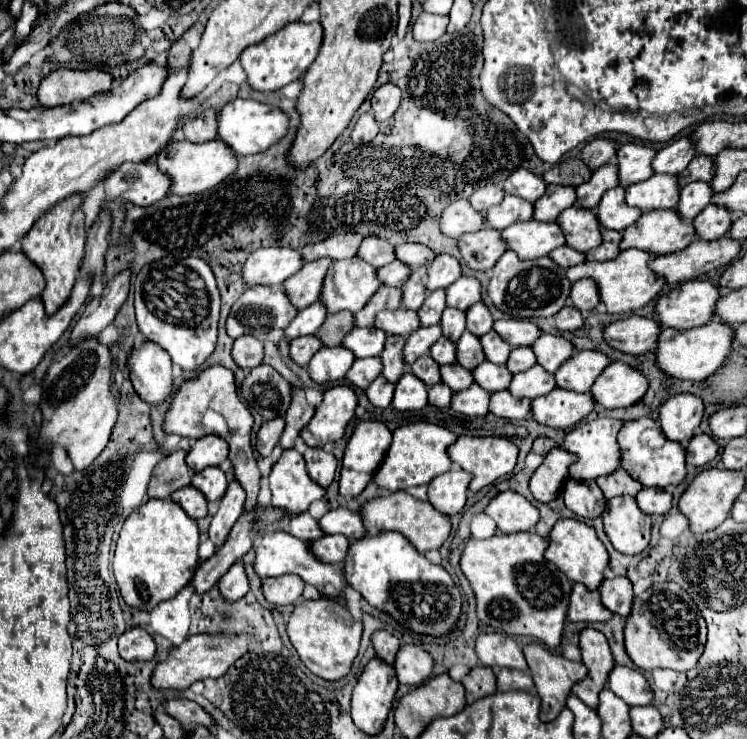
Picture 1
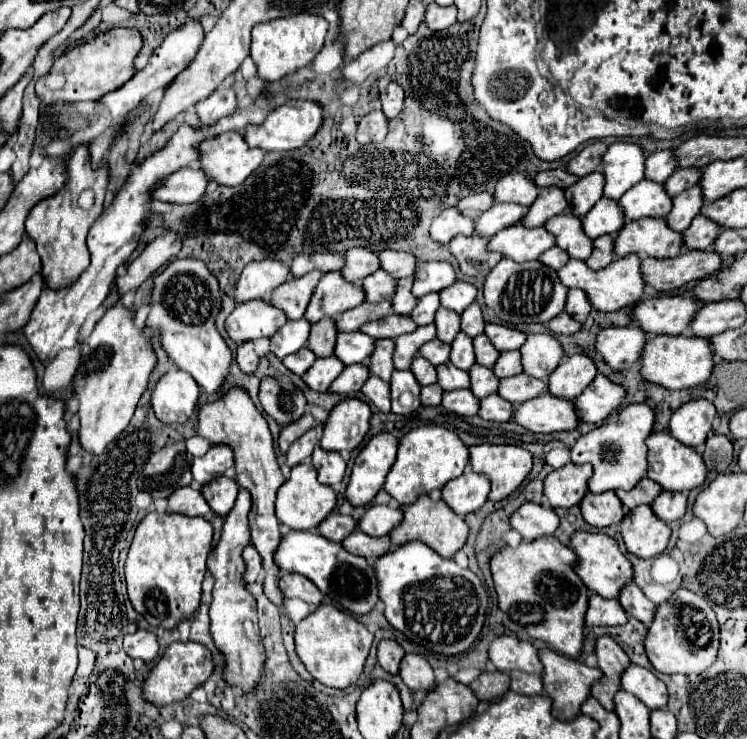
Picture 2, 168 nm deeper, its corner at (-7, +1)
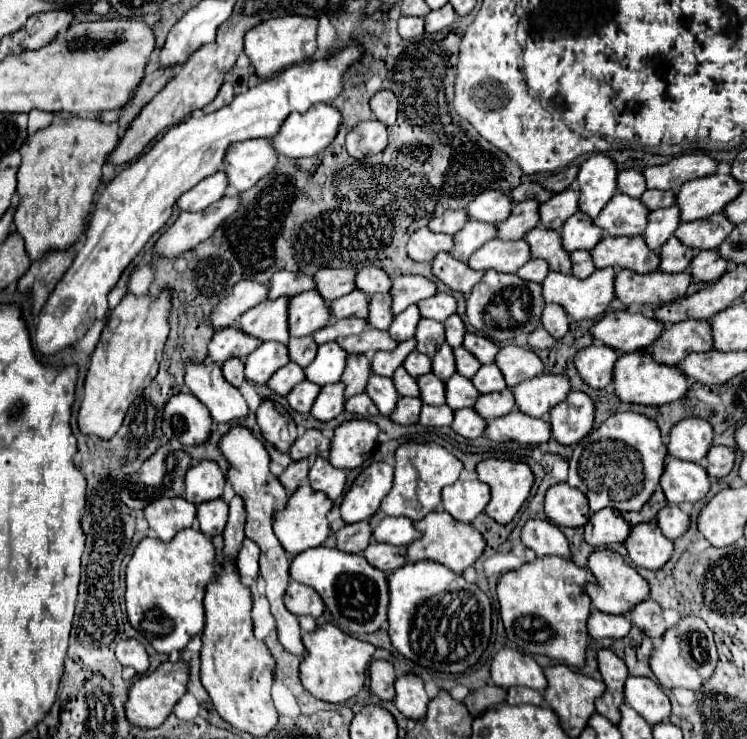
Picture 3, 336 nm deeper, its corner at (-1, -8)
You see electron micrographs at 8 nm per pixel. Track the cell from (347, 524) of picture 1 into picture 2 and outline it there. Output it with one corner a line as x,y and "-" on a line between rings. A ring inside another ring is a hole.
367,506
359,520
359,530
369,536
387,536
403,520
401,506

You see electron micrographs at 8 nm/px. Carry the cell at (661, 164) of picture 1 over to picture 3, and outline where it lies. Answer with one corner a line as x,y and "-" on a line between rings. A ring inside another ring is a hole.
635,169
621,171
619,177
617,177
617,185
619,185
619,191
621,193
627,193
631,197
639,197
647,189
647,183
643,179
643,173
641,171
635,171

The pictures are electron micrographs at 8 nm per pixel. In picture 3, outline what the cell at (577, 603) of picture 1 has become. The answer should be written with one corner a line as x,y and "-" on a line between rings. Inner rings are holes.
597,609
591,611
589,621
587,621
587,631
593,639
601,639
601,637
619,639
619,637
625,637
629,633
629,629
631,629
631,623
627,617
607,615
607,613
601,613

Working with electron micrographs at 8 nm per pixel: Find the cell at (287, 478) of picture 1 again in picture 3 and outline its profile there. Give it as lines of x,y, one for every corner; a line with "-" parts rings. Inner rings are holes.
305,481
293,491
287,499
287,507
283,511
275,511
275,523
273,531
277,539
281,541
283,549
289,553
289,557
307,551
311,547
319,547
327,537
329,537
329,523
327,523
327,513
333,507
333,501
327,499
321,491
313,491
311,485

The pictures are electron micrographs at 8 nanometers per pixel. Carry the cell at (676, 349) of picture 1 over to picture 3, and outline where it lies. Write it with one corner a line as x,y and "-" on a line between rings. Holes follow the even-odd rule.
633,351
633,353
625,353
619,357
619,361
615,363
615,393
621,401
627,403
641,403
641,405
663,405
663,403
671,403
677,401
681,397
685,397
689,385
687,385
687,375
683,375
683,371
679,371
679,367
667,367
665,363
655,363
655,359
651,359
651,355
647,355
647,351

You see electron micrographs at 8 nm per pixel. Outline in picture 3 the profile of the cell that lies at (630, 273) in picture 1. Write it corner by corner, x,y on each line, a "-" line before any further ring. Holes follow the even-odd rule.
607,267
607,269
597,269
587,279
579,279
575,275
563,275
563,273
549,271
549,275
545,277
545,281
541,285
543,285
545,303
557,303
567,311
567,315
571,319
575,317
577,321
581,321
581,319
597,319
597,317
605,315
611,301
615,299
613,283
615,283
615,271
613,271
613,267

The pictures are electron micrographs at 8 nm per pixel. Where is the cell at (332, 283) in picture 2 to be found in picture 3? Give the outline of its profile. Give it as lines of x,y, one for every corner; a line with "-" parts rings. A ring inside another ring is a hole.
303,291
289,301
289,333
291,337
313,335
331,321
331,307
319,291

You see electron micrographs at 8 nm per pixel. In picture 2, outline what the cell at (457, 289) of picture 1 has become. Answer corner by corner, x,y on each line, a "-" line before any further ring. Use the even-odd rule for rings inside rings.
453,282
451,286
439,292
441,306
455,310
455,312
465,310
465,306
475,302
475,296
477,296
477,288
469,282

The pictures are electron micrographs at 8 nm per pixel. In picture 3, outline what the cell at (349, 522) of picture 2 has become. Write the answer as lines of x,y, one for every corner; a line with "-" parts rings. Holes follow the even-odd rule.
367,521
343,525
335,533
335,539
337,539
337,549
345,553
363,553
363,549
371,541
371,525

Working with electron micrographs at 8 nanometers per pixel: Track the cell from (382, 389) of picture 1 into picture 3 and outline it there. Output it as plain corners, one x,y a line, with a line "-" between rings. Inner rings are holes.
361,393
361,395
355,395
355,397
347,399
345,409
349,413
357,413
357,415
363,415
363,417
379,415
379,409
375,407
375,403
371,403
371,397
367,393

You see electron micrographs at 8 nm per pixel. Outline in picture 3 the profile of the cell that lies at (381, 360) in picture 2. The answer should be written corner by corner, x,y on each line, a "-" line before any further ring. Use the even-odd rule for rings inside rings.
349,355
345,373
341,381
345,383
345,397
353,397
363,393
367,387
367,377
371,377
371,361
367,355

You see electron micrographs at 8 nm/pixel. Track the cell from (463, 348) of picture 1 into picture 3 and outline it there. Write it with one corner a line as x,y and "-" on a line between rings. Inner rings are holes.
443,343
441,349
437,351
437,355
433,357
433,373
441,381
447,381
455,373
455,355
453,355
453,349
449,347
449,343

